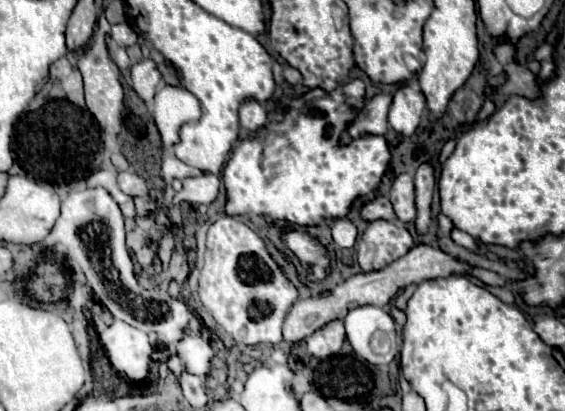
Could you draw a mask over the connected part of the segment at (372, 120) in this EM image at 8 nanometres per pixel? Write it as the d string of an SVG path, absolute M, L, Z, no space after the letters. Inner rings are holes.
M380 93L374 99L370 99L366 103L366 107L358 113L354 125L344 133L344 143L348 143L354 137L366 135L366 133L374 133L374 135L384 135L388 129L388 109L392 103L392 95L388 93Z

